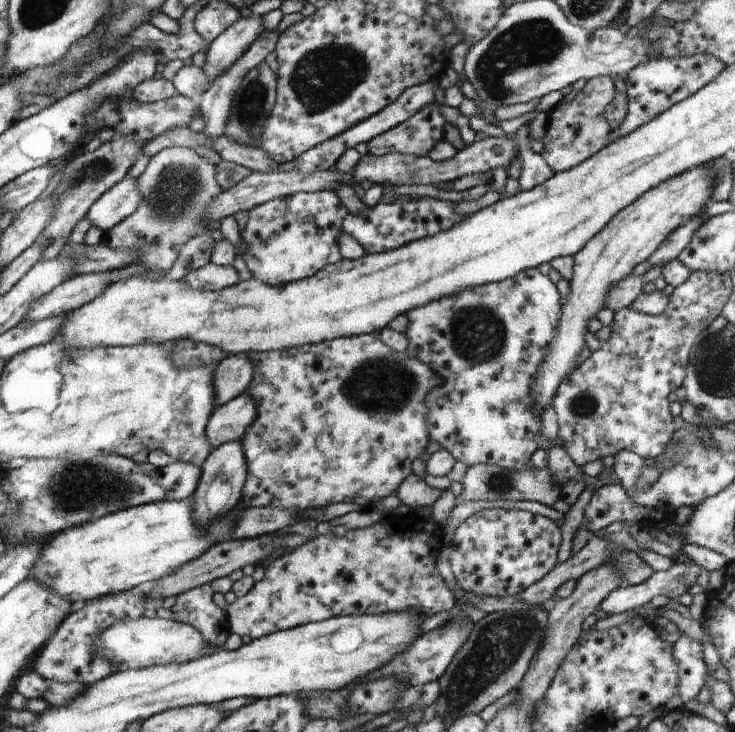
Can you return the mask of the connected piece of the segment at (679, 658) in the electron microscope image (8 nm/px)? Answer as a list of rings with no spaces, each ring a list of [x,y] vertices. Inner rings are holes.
[[[685,633],[673,644],[674,660],[678,664],[678,693],[682,703],[700,694],[706,685],[708,668],[703,657],[703,646]]]

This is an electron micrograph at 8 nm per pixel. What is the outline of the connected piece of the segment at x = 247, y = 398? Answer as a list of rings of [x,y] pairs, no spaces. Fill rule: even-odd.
[[[246,390],[234,400],[215,408],[206,424],[206,438],[212,449],[240,440],[255,417],[256,404]]]

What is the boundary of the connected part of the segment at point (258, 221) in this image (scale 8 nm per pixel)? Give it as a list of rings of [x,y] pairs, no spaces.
[[[330,188],[275,198],[249,210],[249,219],[241,236],[248,248],[241,256],[252,279],[270,286],[290,284],[310,278],[318,270],[342,260],[338,238],[348,213],[336,191]]]

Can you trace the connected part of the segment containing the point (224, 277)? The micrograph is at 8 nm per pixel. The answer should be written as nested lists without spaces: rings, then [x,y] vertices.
[[[212,261],[208,264],[190,270],[190,272],[179,280],[194,290],[219,291],[234,286],[240,280],[236,269],[230,266],[215,265]]]

